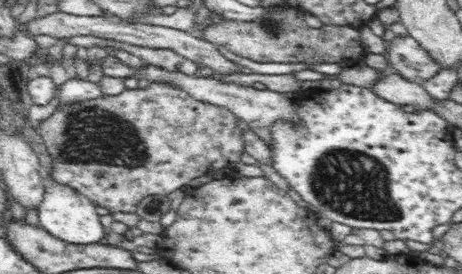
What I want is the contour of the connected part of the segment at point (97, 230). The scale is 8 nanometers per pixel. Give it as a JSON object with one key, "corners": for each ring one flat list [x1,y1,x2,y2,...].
{"corners":[[62,184,46,185,42,203,37,208,41,228,62,241,84,246,98,243,108,233,108,230,100,222,96,205,72,187]]}

